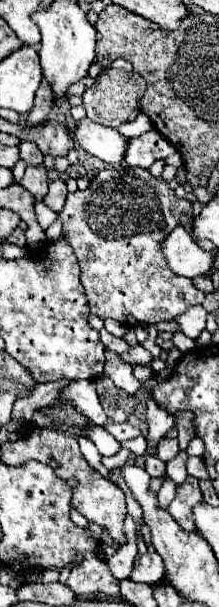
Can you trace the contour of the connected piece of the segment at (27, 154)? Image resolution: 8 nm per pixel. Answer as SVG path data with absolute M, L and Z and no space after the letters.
M32 141L20 143L20 159L24 159L28 165L40 165L42 163L42 151Z

